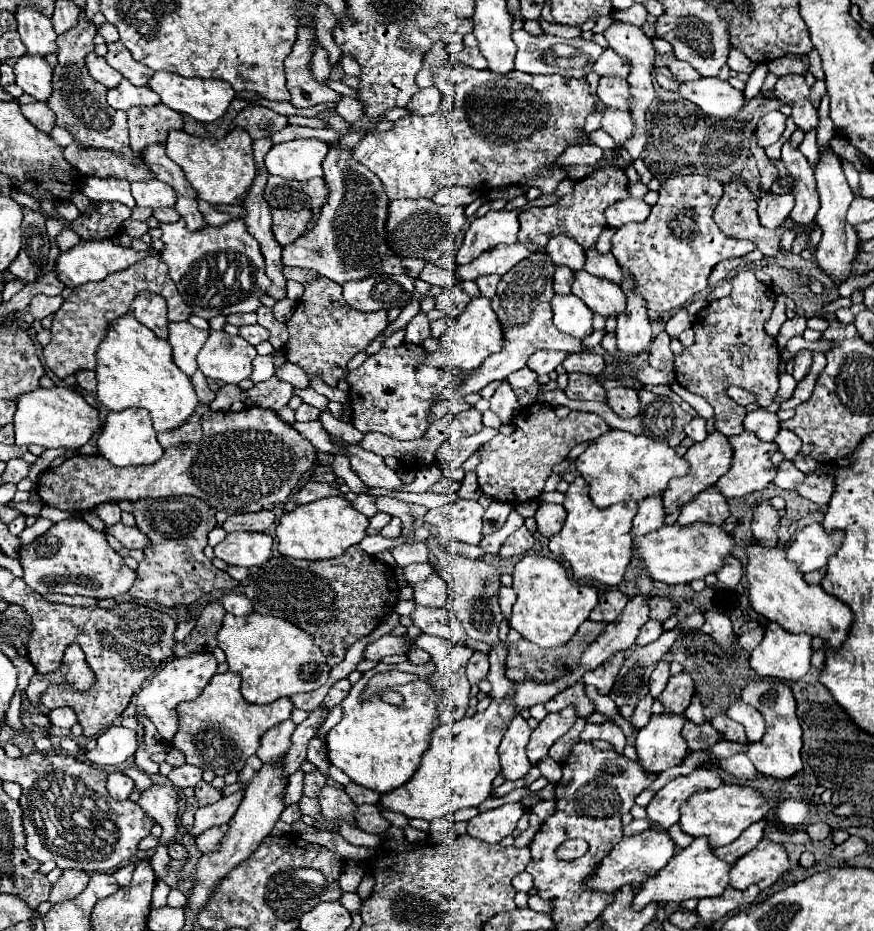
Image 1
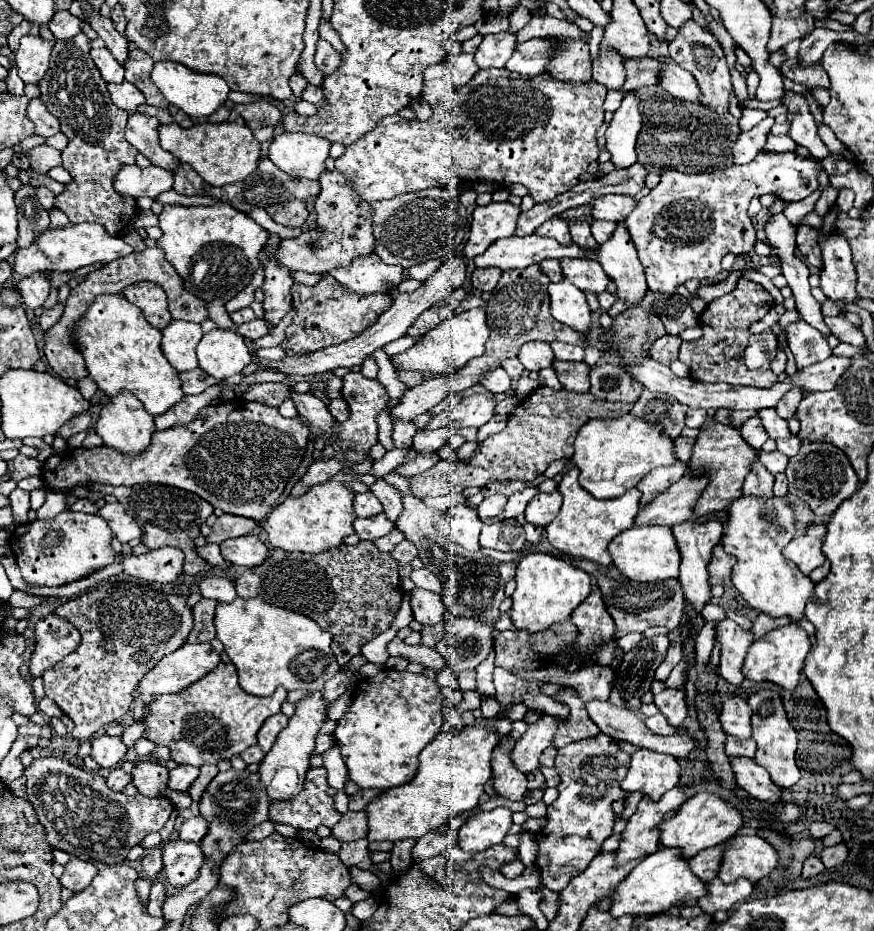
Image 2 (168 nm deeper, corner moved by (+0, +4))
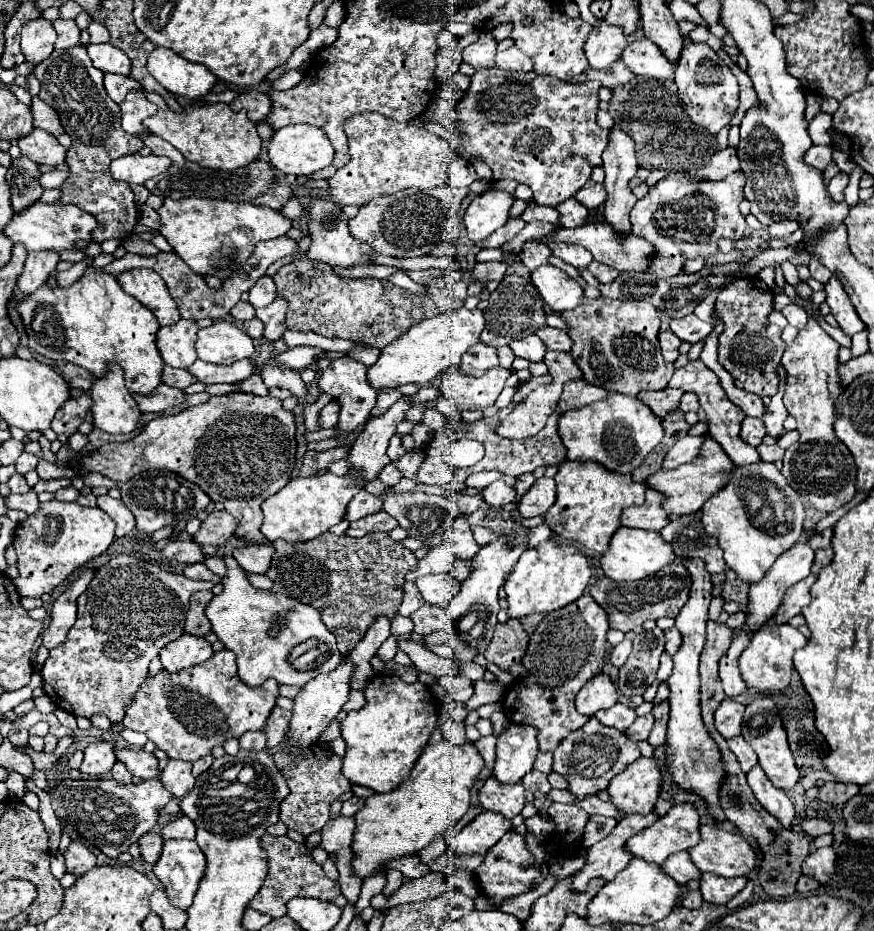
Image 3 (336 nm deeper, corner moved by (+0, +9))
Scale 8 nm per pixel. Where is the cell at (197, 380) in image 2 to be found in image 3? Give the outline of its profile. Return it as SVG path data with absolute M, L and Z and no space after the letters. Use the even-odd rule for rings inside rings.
M164 366L162 380L164 380L164 384L174 386L174 388L188 388L190 384L196 382L196 378L188 370L184 370L184 368L170 368L170 366Z

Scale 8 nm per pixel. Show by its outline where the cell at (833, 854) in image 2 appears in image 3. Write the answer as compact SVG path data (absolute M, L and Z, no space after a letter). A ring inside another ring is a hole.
M816 848L810 854L810 858L806 858L802 872L806 876L816 878L820 884L826 884L834 874L834 860L836 860L836 854L832 848Z

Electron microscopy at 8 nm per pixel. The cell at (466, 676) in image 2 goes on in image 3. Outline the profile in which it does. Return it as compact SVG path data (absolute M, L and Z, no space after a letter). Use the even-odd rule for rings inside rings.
M458 672L456 676L444 676L444 678L440 678L440 684L446 688L448 696L452 700L458 700L458 702L466 702L472 696L472 692L474 692L472 680L466 678L462 672Z

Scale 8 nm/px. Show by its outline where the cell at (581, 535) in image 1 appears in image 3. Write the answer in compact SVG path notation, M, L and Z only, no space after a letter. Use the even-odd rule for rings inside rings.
M566 460L558 466L558 474L554 476L558 486L558 498L554 506L540 518L524 520L524 524L548 524L554 534L558 534L562 540L594 550L598 554L604 554L608 550L608 542L612 534L620 528L620 516L624 508L640 506L644 502L646 484L638 484L628 474L610 474L604 466L598 466L596 462L572 462Z

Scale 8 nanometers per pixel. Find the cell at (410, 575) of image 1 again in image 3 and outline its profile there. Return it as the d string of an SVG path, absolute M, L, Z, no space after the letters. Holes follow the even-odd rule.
M452 574L422 576L416 580L416 586L426 602L434 606L442 606L442 608L446 608L460 590L460 584L454 580Z

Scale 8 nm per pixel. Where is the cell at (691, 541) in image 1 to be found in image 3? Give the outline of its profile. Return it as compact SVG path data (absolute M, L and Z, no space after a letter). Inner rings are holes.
M618 528L610 540L608 552L602 556L602 568L608 578L618 580L618 582L632 582L632 580L642 580L650 574L656 574L664 566L672 564L676 560L674 548L670 542L662 538L660 532L652 530L640 530L640 528Z

